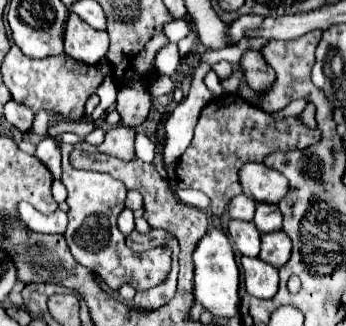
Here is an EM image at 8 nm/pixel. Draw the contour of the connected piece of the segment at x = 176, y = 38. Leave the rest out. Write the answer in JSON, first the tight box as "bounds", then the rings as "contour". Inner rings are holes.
{"bounds":[165,19,189,43],"contour":[[[175,19],[173,23],[169,23],[165,27],[165,35],[171,43],[179,43],[181,39],[185,39],[189,35],[189,23],[185,19]]]}

